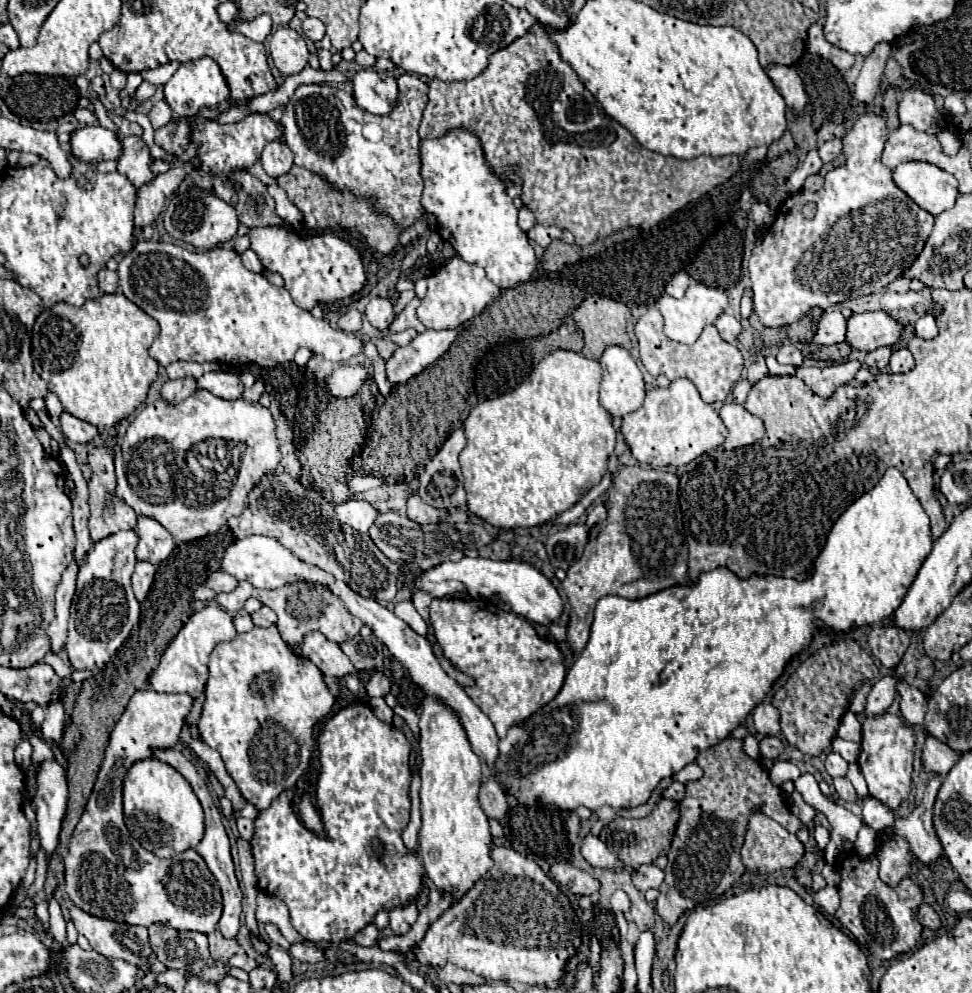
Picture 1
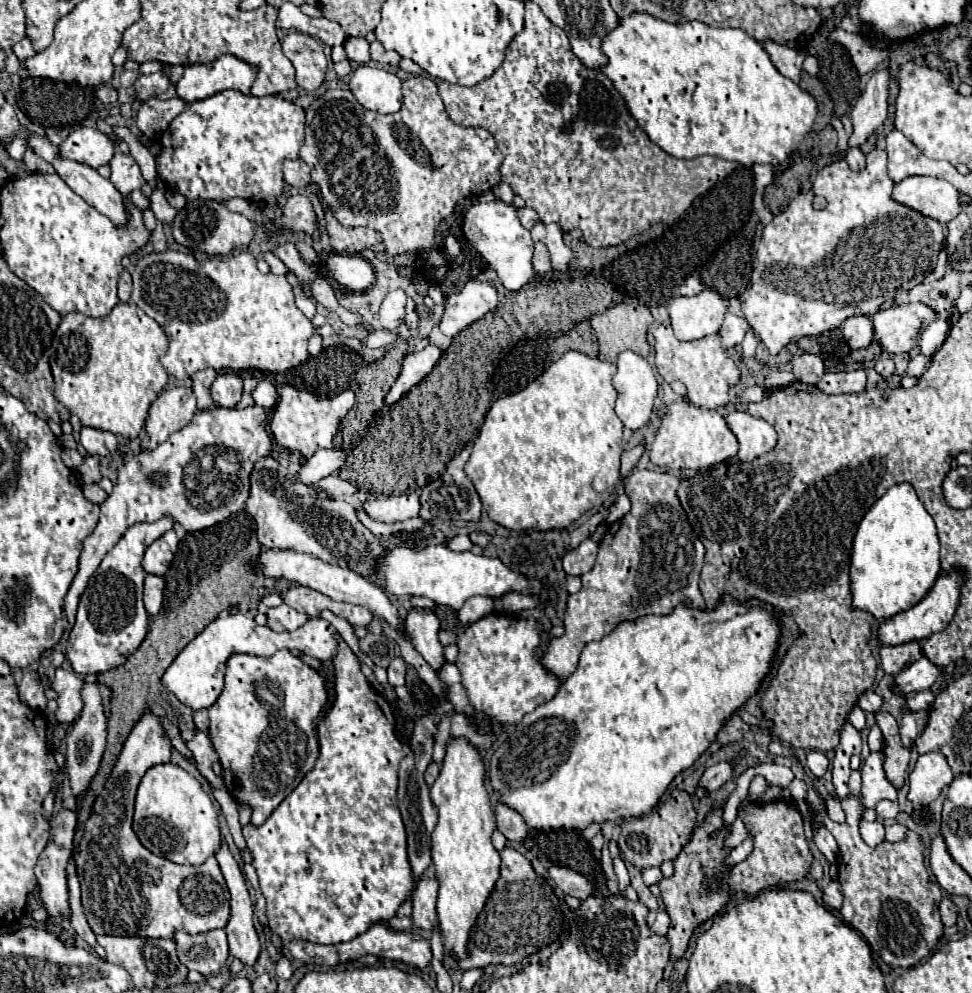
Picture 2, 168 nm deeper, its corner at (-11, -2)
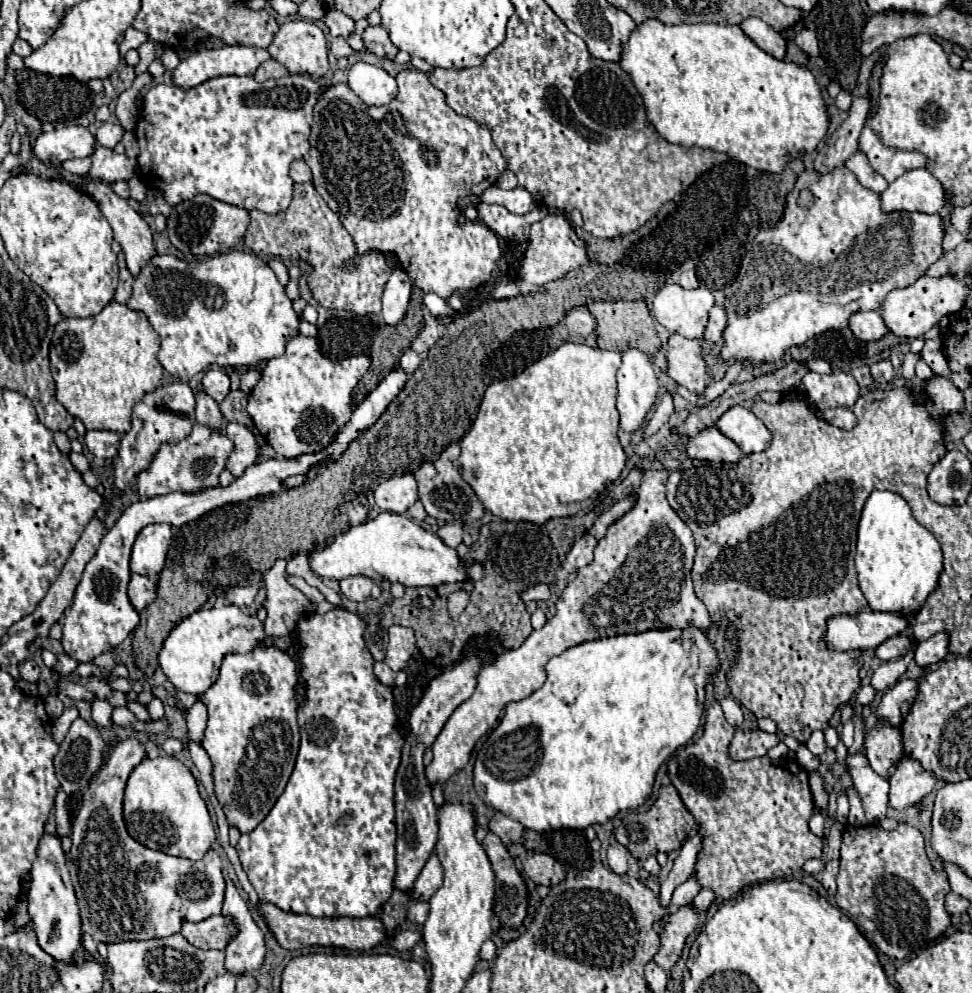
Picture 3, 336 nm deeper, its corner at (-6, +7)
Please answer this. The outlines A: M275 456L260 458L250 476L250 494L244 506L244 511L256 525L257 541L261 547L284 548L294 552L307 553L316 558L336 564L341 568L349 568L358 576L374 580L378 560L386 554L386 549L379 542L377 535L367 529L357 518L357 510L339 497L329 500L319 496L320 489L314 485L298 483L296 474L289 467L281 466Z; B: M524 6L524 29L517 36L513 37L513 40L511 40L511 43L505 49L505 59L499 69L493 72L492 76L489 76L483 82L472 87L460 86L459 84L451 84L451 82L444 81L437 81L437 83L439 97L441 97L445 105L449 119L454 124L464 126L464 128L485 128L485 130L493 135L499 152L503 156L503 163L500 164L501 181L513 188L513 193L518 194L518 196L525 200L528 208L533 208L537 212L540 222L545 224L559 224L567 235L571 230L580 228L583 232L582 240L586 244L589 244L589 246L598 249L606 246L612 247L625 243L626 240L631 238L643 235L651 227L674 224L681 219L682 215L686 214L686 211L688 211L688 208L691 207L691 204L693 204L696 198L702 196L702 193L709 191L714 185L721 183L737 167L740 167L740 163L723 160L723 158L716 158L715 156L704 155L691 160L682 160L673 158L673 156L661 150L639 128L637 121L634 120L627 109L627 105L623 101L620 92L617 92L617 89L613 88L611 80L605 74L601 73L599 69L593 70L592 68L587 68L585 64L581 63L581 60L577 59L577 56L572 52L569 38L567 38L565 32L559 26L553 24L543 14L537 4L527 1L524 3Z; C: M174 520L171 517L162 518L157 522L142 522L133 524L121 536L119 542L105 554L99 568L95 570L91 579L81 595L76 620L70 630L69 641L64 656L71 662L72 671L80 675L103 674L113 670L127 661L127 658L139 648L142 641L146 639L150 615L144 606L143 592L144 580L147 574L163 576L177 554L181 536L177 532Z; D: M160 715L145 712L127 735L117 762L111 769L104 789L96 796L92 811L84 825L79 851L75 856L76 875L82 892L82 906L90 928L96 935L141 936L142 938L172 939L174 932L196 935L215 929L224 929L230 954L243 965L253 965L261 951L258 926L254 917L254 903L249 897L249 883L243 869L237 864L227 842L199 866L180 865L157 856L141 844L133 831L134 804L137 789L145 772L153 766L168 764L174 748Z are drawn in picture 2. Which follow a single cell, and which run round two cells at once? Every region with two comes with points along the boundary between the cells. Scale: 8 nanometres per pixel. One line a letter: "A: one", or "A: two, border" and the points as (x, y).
A: one
B: one
C: two, border (175, 528), (165, 531), (144, 550), (141, 565), (148, 573)
D: two, border (214, 856), (229, 893), (229, 917), (224, 928)

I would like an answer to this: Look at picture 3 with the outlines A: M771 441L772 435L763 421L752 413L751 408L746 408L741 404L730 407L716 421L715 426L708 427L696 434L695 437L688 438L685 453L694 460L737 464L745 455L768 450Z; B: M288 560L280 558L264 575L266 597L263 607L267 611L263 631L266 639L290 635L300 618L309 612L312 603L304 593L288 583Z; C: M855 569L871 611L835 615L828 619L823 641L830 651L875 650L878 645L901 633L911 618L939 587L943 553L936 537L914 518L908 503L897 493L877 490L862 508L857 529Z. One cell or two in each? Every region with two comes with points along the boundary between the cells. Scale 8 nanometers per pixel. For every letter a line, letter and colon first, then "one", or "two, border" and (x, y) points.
A: two, border (714, 426), (725, 434), (741, 450), (743, 455)
B: one
C: two, border (871, 611), (895, 612), (911, 617)

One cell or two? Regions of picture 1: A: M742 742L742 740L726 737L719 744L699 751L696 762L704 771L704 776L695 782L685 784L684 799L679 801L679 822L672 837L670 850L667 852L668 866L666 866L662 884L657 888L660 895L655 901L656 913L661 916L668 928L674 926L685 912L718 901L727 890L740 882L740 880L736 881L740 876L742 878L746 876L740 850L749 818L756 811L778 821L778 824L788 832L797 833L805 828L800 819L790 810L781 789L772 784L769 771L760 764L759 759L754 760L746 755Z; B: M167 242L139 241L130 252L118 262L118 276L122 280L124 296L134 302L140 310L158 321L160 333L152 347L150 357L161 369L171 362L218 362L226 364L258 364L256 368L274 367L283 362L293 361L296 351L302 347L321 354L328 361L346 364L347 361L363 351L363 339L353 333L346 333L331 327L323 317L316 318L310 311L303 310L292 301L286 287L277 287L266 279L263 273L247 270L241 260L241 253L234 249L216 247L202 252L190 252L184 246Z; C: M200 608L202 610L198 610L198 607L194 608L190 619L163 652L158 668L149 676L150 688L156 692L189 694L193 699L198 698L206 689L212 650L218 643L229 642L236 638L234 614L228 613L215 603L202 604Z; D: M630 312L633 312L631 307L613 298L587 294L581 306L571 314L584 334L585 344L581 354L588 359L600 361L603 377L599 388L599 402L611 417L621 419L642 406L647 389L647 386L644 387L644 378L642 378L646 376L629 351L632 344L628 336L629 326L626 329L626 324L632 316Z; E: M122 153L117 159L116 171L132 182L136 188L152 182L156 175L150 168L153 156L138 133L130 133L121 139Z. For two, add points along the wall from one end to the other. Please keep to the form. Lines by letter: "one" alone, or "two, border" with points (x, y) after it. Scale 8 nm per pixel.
A: one
B: one
C: one
D: two, border (628, 350), (620, 345), (610, 345), (601, 354), (600, 360)
E: one

